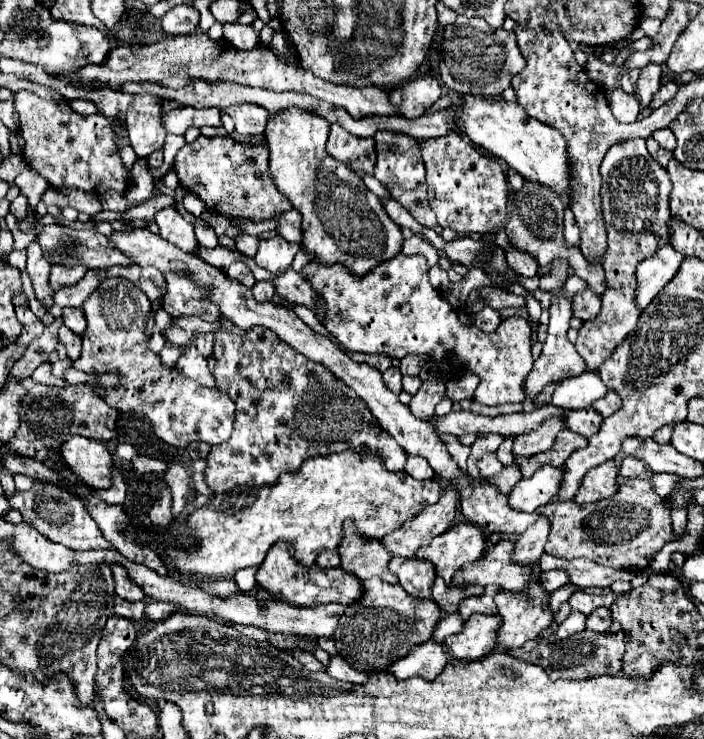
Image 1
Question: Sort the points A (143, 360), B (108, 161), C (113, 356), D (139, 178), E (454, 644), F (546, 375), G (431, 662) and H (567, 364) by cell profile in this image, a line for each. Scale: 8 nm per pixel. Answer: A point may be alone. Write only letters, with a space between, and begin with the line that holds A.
A C
B
D
E
F H
G

